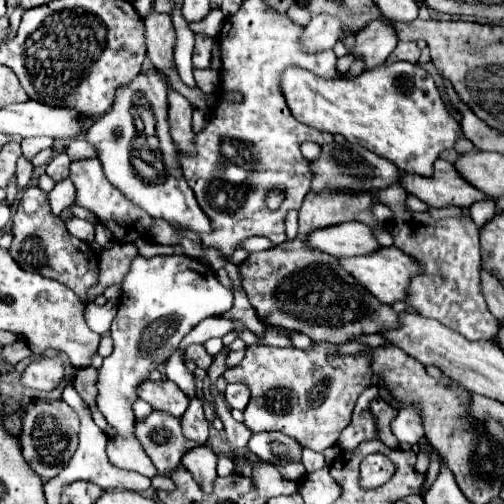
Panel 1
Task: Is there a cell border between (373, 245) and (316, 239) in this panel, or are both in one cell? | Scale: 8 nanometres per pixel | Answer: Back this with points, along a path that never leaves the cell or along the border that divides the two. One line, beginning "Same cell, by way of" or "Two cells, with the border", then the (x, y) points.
Same cell, by way of (334, 238)

